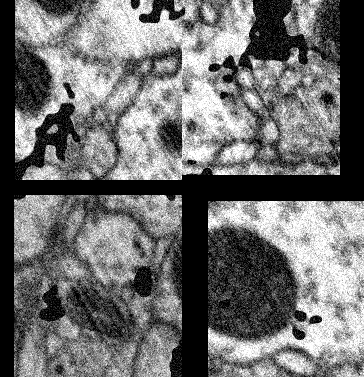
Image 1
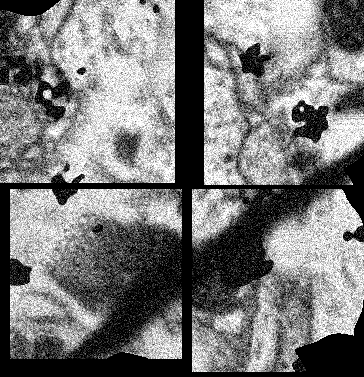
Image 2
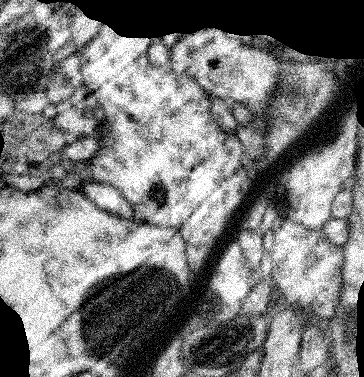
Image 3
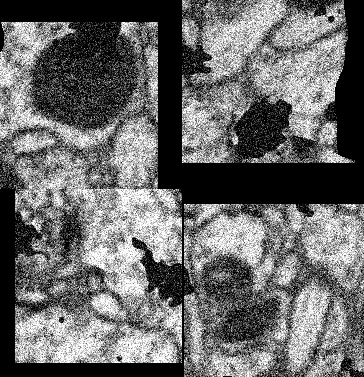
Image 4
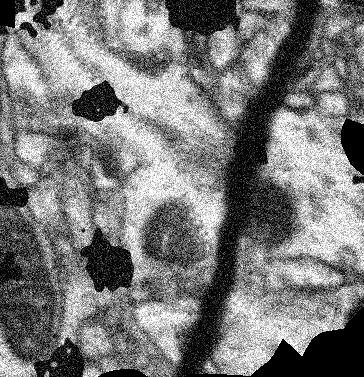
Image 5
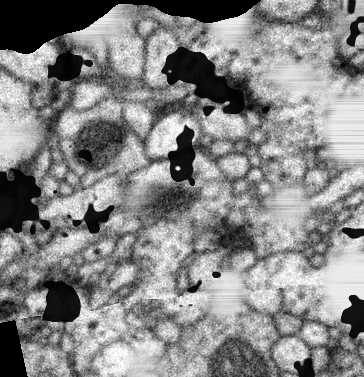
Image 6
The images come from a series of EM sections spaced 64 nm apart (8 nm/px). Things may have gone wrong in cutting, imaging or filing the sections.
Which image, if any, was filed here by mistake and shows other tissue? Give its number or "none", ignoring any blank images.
6

